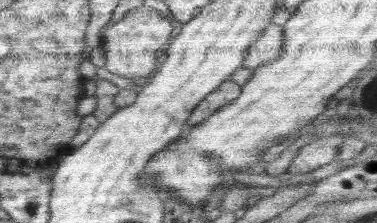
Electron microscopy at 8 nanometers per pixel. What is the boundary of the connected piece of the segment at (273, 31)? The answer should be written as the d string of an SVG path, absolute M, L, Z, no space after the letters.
M274 23L268 25L257 39L249 44L243 66L254 70L261 64L279 59L283 47L283 36L283 26Z

